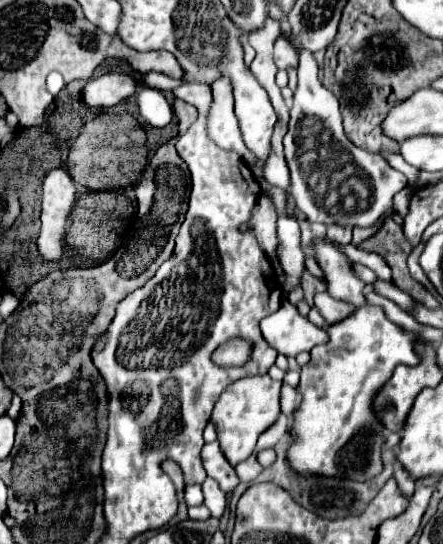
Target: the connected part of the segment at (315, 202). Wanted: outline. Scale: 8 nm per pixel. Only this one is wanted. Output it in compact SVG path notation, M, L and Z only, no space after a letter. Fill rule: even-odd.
M290 43L298 53L298 87L290 109L290 129L284 137L284 153L290 167L292 197L310 221L368 227L392 209L392 197L406 187L406 177L392 169L384 157L354 147L342 129L338 99L318 79L314 53Z

